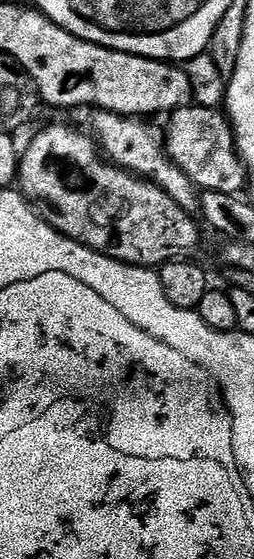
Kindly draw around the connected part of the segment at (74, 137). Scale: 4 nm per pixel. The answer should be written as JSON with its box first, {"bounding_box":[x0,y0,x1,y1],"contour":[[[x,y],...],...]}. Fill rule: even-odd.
{"bounding_box":[19,125,201,267],"contour":[[[53,125],[50,129],[43,130],[29,146],[24,146],[19,178],[20,192],[34,206],[50,205],[61,212],[46,212],[45,222],[60,229],[65,237],[70,237],[105,257],[122,261],[125,265],[160,267],[169,261],[179,261],[193,255],[201,241],[201,233],[197,230],[198,222],[189,218],[192,217],[190,212],[179,207],[179,203],[175,203],[171,195],[164,193],[152,181],[127,173],[112,163],[106,164],[96,140],[78,129],[72,129],[69,125]],[[72,205],[73,214],[65,213]]]}

